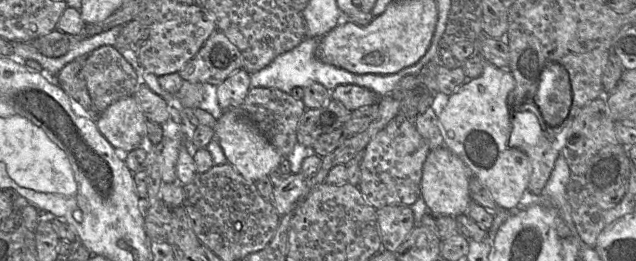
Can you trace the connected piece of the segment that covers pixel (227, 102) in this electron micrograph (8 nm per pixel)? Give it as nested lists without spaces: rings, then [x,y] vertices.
[[[241,68],[217,86],[217,104],[221,110],[239,109],[251,88],[250,79],[251,74]]]

